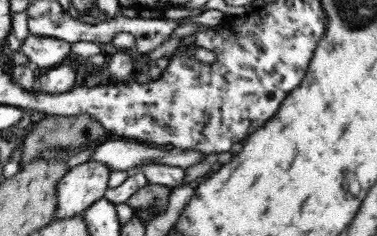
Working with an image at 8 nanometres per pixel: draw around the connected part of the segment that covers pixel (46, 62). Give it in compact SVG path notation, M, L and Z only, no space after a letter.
M29 35L22 41L22 52L35 68L53 68L65 63L71 53L70 43L47 35Z

